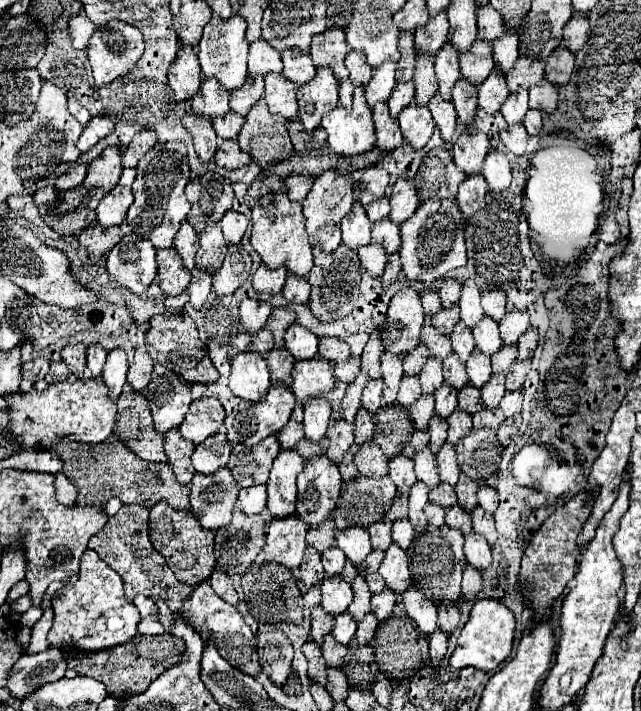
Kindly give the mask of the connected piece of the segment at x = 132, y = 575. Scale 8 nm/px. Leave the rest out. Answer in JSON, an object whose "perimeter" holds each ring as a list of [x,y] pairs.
{"perimeter":[[[123,505],[101,529],[97,535],[89,539],[89,549],[97,551],[97,555],[111,567],[115,569],[125,587],[125,597],[127,601],[133,601],[135,595],[145,595],[151,599],[161,599],[171,611],[177,611],[182,605],[183,597],[191,593],[191,587],[187,583],[177,581],[173,577],[173,571],[167,567],[167,561],[163,559],[161,553],[157,553],[149,541],[147,533],[147,519],[149,511],[141,505]]]}

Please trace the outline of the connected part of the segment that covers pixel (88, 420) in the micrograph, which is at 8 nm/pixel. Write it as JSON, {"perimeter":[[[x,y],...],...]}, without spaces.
{"perimeter":[[[79,379],[79,381],[59,381],[59,383],[53,383],[45,389],[45,393],[37,393],[35,389],[31,389],[29,393],[15,393],[15,395],[9,395],[9,405],[7,409],[11,411],[9,415],[9,429],[11,429],[11,435],[17,435],[23,443],[23,447],[27,449],[49,449],[53,447],[55,443],[63,441],[65,437],[71,437],[73,441],[79,441],[79,443],[101,443],[105,441],[113,427],[115,427],[115,415],[117,415],[117,407],[113,405],[113,401],[109,399],[107,395],[107,387],[105,383],[99,379]]]}

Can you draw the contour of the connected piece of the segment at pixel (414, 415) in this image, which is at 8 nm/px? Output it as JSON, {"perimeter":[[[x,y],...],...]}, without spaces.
{"perimeter":[[[421,395],[421,397],[413,403],[413,407],[411,407],[409,413],[411,413],[411,419],[413,419],[413,423],[415,423],[415,429],[425,429],[425,427],[427,427],[429,419],[435,415],[433,405],[435,405],[433,395]]]}

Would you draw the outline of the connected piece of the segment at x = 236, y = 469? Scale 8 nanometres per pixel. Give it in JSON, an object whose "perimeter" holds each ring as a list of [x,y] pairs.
{"perimeter":[[[267,437],[255,447],[235,445],[229,457],[227,469],[235,477],[235,483],[239,487],[253,487],[253,485],[265,485],[269,477],[269,469],[273,459],[279,455],[279,443],[277,437]]]}

